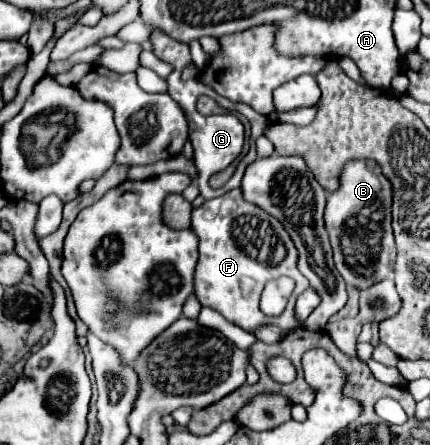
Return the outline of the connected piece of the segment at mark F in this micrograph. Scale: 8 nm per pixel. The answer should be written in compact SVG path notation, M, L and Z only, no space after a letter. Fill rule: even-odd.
M232 189L228 193L224 193L222 197L216 197L212 201L204 201L200 207L192 209L192 229L200 241L200 259L198 259L198 265L196 265L196 297L200 301L202 307L210 307L214 311L218 311L224 319L228 319L230 323L246 329L246 331L252 331L254 327L262 325L262 323L274 323L278 325L284 333L290 333L298 323L294 319L294 301L296 297L306 291L308 281L306 277L298 271L298 249L294 247L294 241L290 239L290 235L286 233L286 257L284 261L280 261L278 265L270 267L270 265L262 265L258 263L256 259L248 257L238 245L236 245L236 239L232 235L232 223L234 219L242 217L242 215L250 215L250 217L256 217L256 219L266 219L264 211L258 209L256 205L252 203L246 203L242 199L242 191L240 189ZM282 275L288 275L296 281L296 287L288 299L288 309L286 313L282 315L276 315L276 317L268 317L260 311L258 303L260 303L260 293L264 289L264 285L272 279L278 279Z

